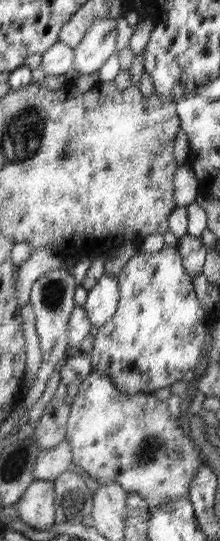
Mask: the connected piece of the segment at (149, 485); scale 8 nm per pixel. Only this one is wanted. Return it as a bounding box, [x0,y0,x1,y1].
[66,371,204,508]

